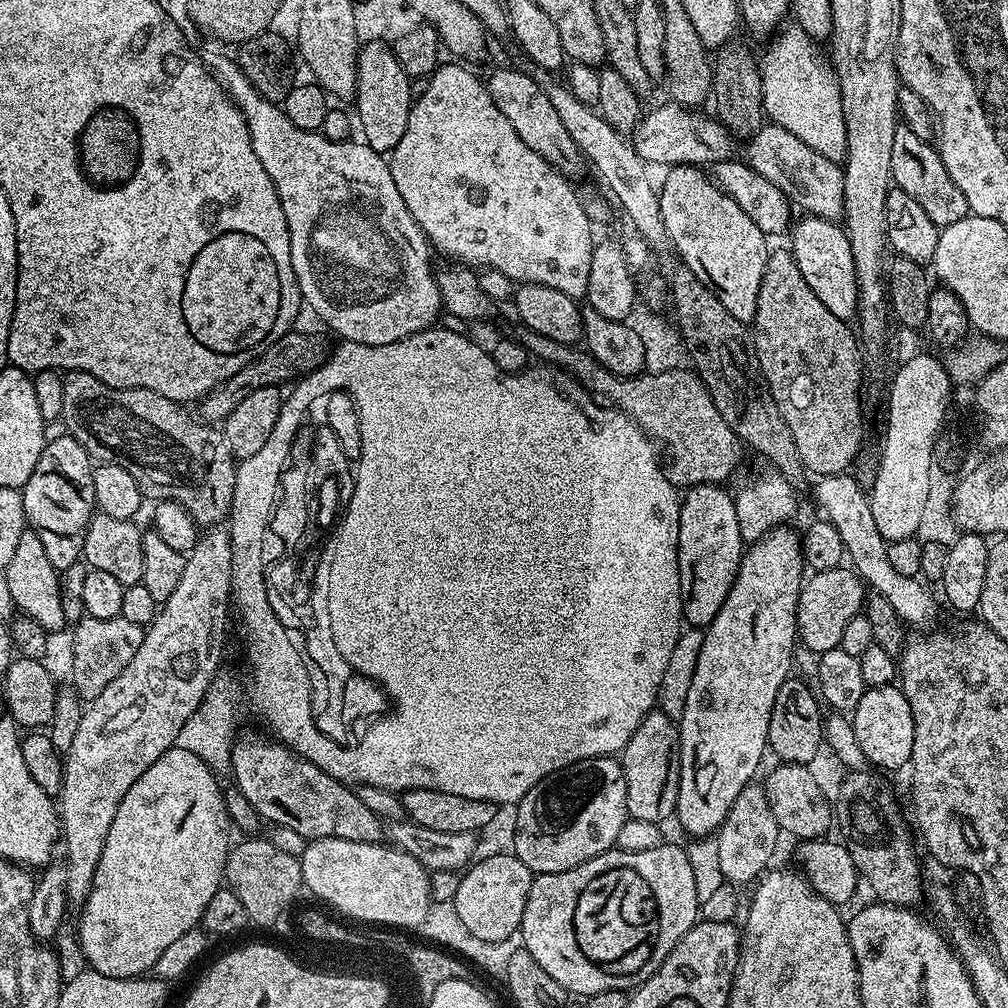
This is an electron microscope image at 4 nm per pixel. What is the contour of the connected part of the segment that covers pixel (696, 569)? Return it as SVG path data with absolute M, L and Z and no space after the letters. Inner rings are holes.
M695 484L683 493L680 502L678 566L684 575L683 619L692 626L707 626L722 610L746 551L746 542L738 530L736 501L726 489L718 484Z

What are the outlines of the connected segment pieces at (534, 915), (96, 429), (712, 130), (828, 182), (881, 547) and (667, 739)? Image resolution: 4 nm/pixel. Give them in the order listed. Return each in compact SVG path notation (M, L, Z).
M671 842L659 844L654 850L642 850L641 852L622 852L609 850L590 858L582 866L574 866L574 870L562 870L558 874L539 874L533 879L530 886L530 894L526 898L526 910L522 914L520 923L519 939L522 946L530 954L534 954L534 962L554 978L570 994L576 992L580 998L587 998L598 994L602 990L635 990L654 975L662 966L662 962L674 950L677 942L685 936L693 926L698 923L698 917L702 911L701 902L698 900L698 893L694 886L693 871L690 868L690 858L687 857L683 847L675 848Z
M69 372L64 376L64 385L62 386L62 417L68 427L68 435L74 437L86 451L93 461L103 462L105 464L117 464L122 466L122 470L130 470L130 474L134 477L134 482L138 482L141 492L149 501L159 502L162 500L173 500L181 504L190 514L190 518L194 518L194 522L198 526L220 526L229 519L232 510L232 499L234 498L234 486L236 485L236 464L231 450L226 446L223 431L216 432L211 423L201 422L195 415L192 416L187 412L187 407L181 406L177 401L166 398L162 394L158 394L154 390L146 390L145 388L111 388L106 386L106 382L98 382L98 378L94 378L85 372Z
M665 102L661 108L656 108L653 112L645 111L641 115L640 123L631 133L630 141L637 154L648 166L652 164L711 166L733 155L734 136L720 120L711 115L708 117L704 110L693 110L685 108L683 104Z
M771 122L757 129L747 142L749 144L744 148L743 159L758 170L762 178L774 182L774 186L778 186L778 190L782 190L782 194L786 194L797 209L805 208L803 211L807 215L823 220L839 221L843 217L844 169L837 161L818 154L818 150L806 146L802 138Z
M840 473L838 475L823 476L813 487L812 495L814 494L819 506L824 510L823 515L828 519L838 534L842 537L843 546L849 563L853 566L856 574L861 580L866 583L871 589L872 587L890 604L891 608L896 612L896 616L900 620L905 620L908 624L928 624L936 616L936 602L928 587L921 579L912 576L899 574L898 570L891 565L888 556L889 543L883 536L880 535L872 515L872 510L869 502L869 497L862 490L857 480L851 477L849 473Z
M653 710L647 712L630 742L626 742L622 755L619 757L624 767L626 778L626 806L629 816L642 818L645 822L654 822L663 825L664 819L671 817L676 811L676 799L678 798L678 786L680 785L680 729L677 721L668 717L662 711Z

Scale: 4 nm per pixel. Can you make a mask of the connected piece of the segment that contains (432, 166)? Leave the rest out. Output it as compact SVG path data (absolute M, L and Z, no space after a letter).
M452 62L456 64L444 64L441 63L437 67L436 71L431 76L427 77L426 83L428 84L424 88L424 93L417 95L412 101L412 109L410 110L410 118L406 122L406 130L402 134L402 142L398 142L398 146L390 153L390 167L392 170L392 177L394 178L394 186L398 186L398 194L402 194L402 202L406 202L406 210L410 210L410 214L414 218L414 222L418 222L418 226L424 231L424 237L428 240L429 245L433 249L436 248L442 255L448 256L444 258L451 258L453 261L459 262L465 266L477 266L481 269L493 268L494 270L501 271L502 274L506 274L513 282L523 282L526 284L541 284L542 286L550 286L554 290L562 290L562 294L571 296L573 298L584 298L587 294L587 283L590 275L590 262L591 254L594 245L594 237L592 238L592 231L594 231L594 225L589 220L586 210L584 209L584 200L582 196L579 196L574 189L568 185L569 177L563 172L559 172L556 167L550 162L546 162L546 158L542 158L542 154L536 154L534 150L530 150L530 146L526 146L526 142L522 142L522 138L518 138L518 134L514 130L514 126L510 126L510 121L506 118L506 114L502 114L502 110L498 110L498 106L494 106L494 98L490 98L488 93L488 85L483 79L480 80L471 72L468 68L460 62Z

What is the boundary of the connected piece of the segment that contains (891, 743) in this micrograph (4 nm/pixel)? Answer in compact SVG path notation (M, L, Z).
M899 687L867 688L862 702L850 713L854 735L873 769L900 768L909 763L914 750L914 714Z

